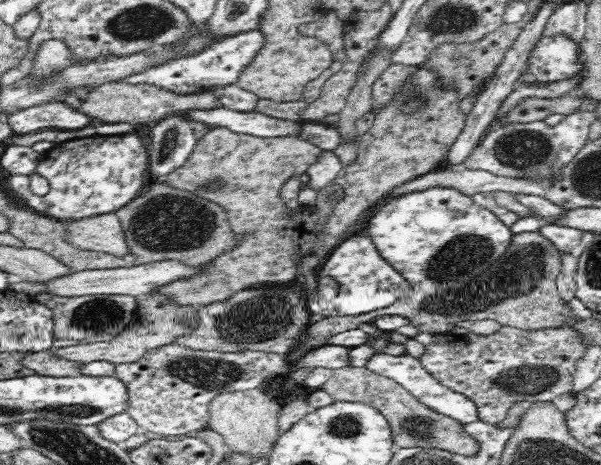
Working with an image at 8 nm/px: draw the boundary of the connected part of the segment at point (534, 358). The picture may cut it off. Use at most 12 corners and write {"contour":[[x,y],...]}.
{"contour":[[572,322],[412,337],[349,365],[425,346],[423,367],[503,422],[515,402],[571,393],[585,350]]}

